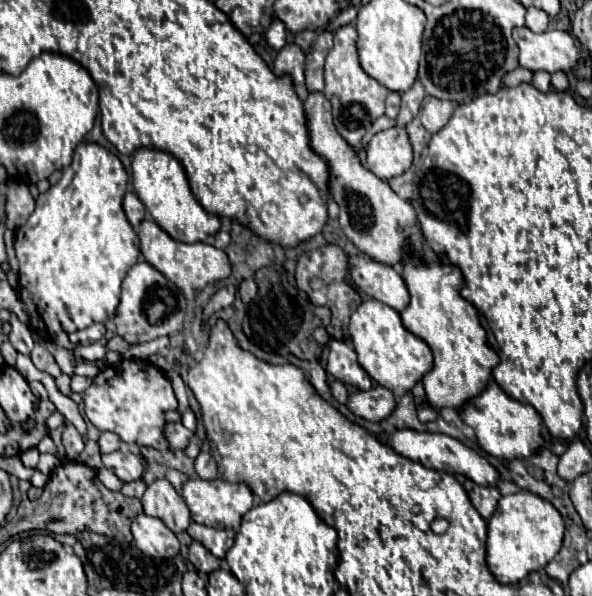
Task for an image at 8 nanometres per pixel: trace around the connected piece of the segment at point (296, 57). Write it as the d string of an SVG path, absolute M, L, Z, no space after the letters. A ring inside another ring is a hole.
M286 43L280 51L276 51L276 59L274 59L276 75L284 75L284 73L292 75L296 93L302 101L308 97L308 89L304 83L304 59L306 55L296 43Z

